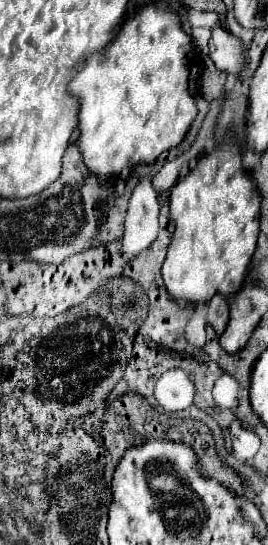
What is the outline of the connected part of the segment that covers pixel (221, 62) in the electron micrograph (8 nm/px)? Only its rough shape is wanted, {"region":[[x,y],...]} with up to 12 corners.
{"region":[[222,26],[212,28],[208,46],[218,70],[238,78],[246,62],[242,46]]}

